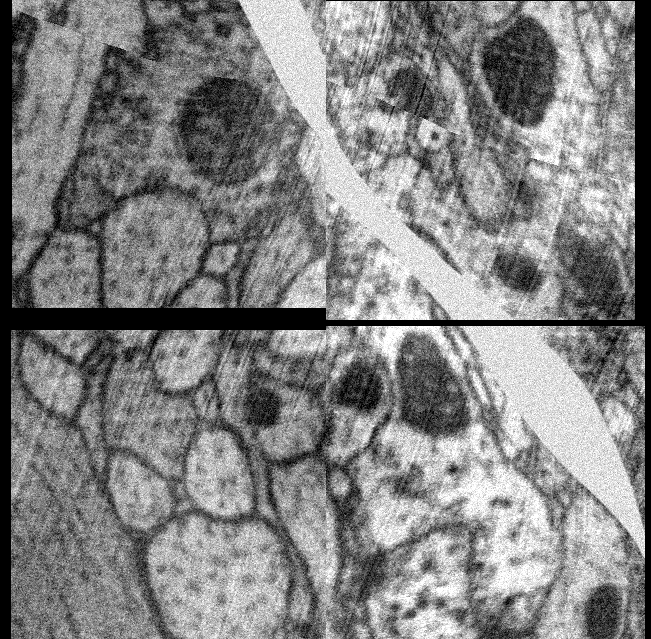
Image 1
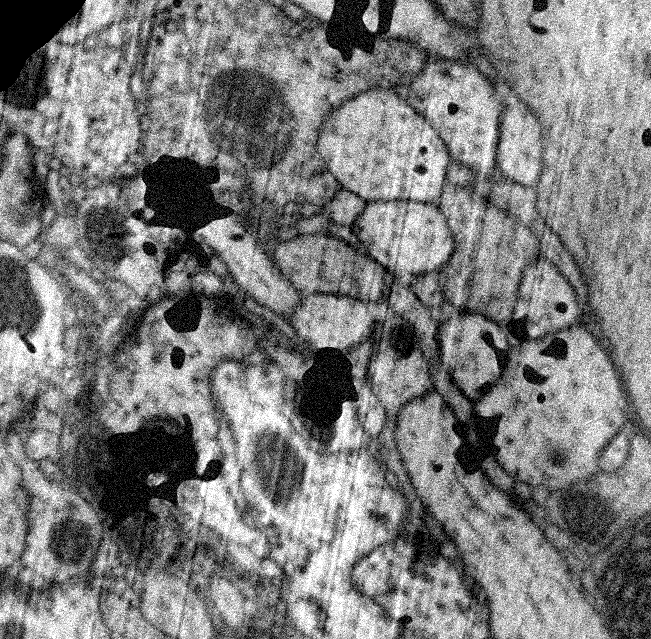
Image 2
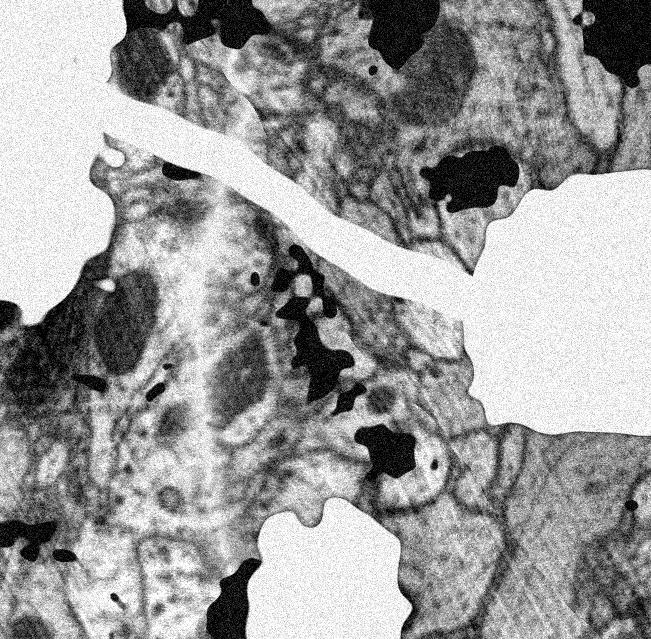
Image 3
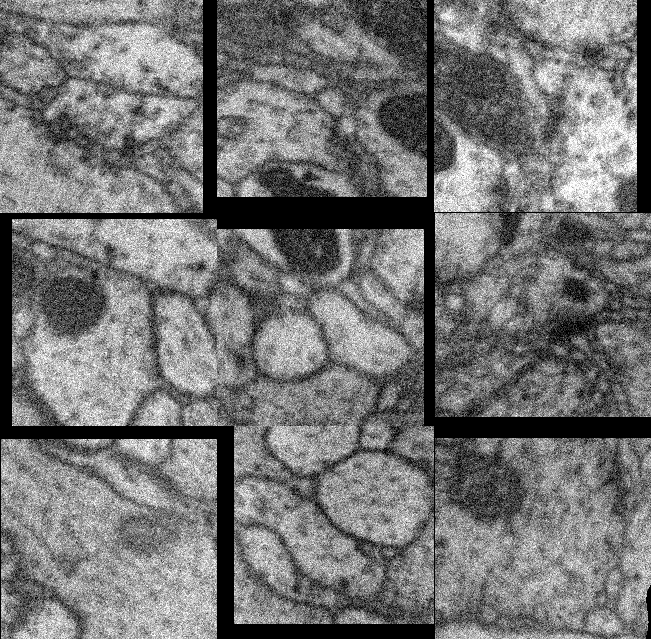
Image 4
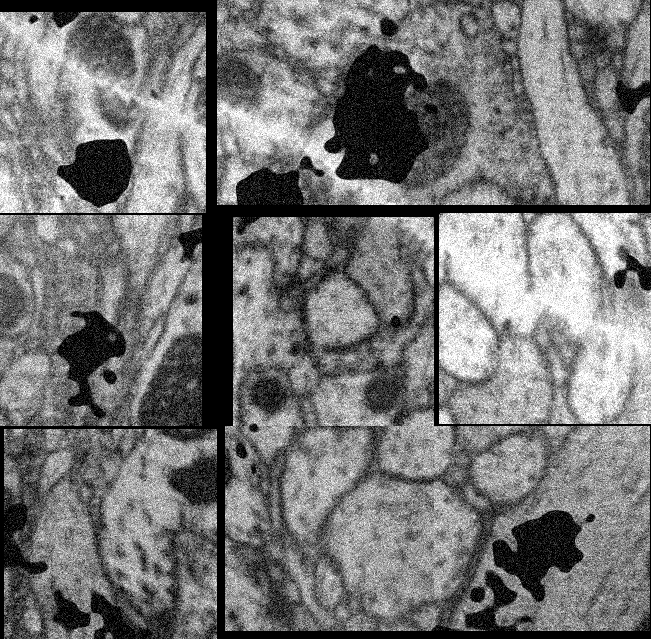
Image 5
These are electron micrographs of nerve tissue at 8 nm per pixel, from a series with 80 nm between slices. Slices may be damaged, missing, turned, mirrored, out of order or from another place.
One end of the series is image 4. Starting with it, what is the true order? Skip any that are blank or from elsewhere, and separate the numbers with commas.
4, 3, 2, 1, 5

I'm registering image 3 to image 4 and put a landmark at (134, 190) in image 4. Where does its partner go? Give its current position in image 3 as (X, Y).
(252, 530)

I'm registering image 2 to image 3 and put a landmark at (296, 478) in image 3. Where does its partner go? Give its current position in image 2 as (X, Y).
(411, 439)

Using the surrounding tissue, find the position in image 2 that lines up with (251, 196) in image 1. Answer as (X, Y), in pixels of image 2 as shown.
(284, 187)

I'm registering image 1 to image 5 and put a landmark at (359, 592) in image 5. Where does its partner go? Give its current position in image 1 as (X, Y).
(274, 628)

